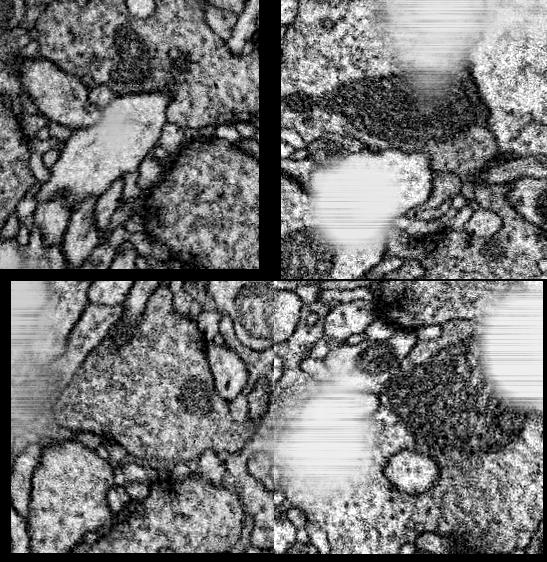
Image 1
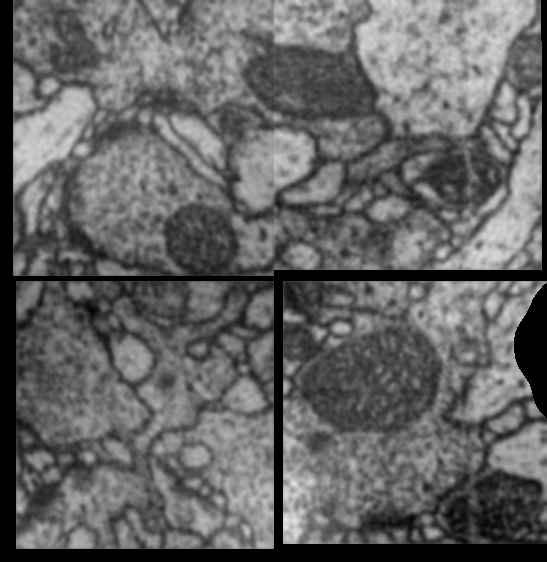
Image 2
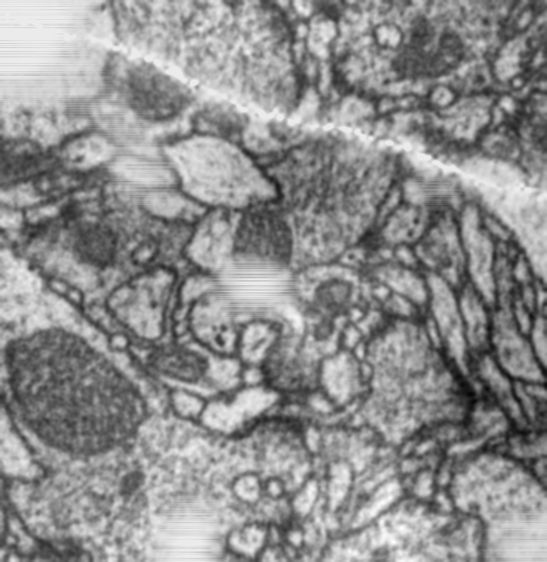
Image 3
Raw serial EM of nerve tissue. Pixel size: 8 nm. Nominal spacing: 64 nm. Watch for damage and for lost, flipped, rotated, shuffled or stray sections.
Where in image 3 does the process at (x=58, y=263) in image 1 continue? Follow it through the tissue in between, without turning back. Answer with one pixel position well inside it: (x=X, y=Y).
(x=514, y=356)

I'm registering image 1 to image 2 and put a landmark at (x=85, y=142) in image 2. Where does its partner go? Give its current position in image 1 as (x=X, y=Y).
(x=157, y=153)

